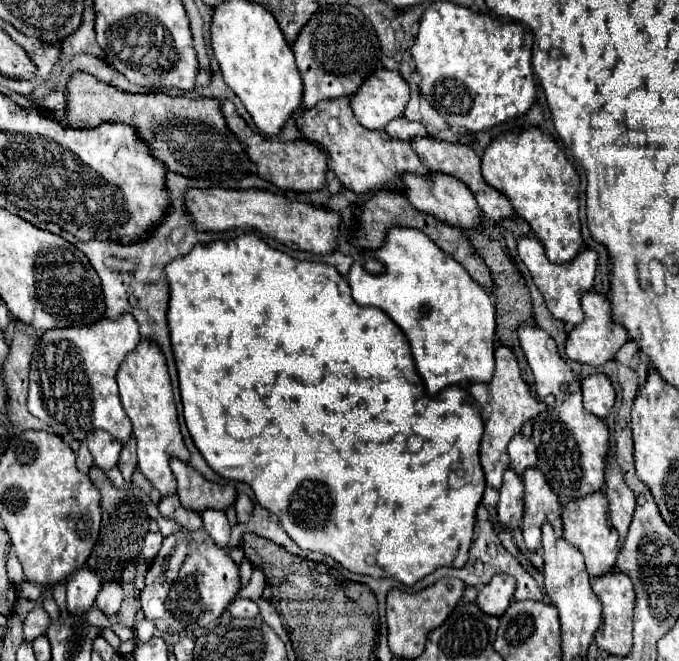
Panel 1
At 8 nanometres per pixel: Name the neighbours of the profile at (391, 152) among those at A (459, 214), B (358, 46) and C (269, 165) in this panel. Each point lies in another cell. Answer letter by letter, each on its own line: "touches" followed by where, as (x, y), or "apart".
A: touches (416, 174)
B: touches (325, 99)
C: touches (322, 150)

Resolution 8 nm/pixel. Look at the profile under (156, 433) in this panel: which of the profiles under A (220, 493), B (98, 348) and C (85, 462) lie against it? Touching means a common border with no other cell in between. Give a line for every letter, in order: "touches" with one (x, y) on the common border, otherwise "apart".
A: touches (173, 472)
B: touches (118, 387)
C: apart

